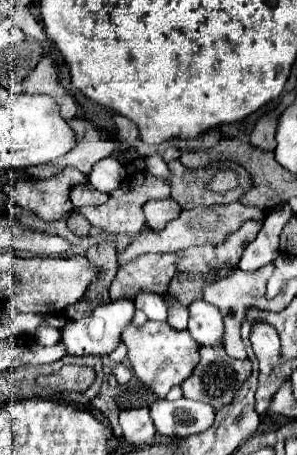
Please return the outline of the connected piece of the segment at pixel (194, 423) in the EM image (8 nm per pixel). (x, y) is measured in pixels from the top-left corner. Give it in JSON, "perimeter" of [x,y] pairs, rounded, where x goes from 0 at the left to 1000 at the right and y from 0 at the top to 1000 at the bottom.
{"perimeter":[[[532,877],[505,895],[505,916],[539,956],[566,960],[633,960],[653,952],[680,952],[714,934],[721,899],[680,881],[640,877]]]}

